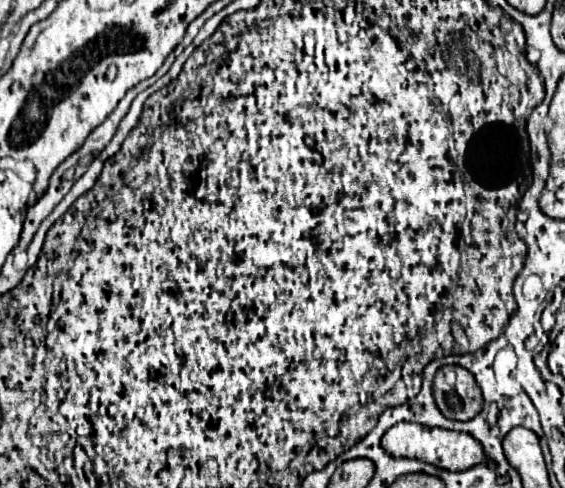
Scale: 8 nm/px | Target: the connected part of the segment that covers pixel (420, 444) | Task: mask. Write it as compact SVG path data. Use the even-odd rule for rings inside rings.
M398 422L396 426L392 426L382 436L382 448L386 454L390 454L394 458L416 458L416 460L422 460L426 464L432 464L432 466L438 466L438 468L450 470L450 472L468 470L468 468L480 464L480 460L484 460L482 446L472 436L462 434L462 432L444 430L444 428L426 428L426 426L414 424L414 422Z

